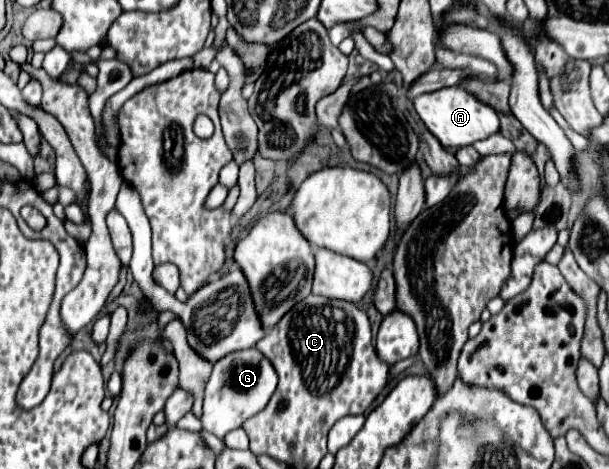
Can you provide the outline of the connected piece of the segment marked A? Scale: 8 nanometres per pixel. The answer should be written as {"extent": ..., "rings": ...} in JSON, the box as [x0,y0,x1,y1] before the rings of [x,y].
{"extent":[413,87,499,149],"rings":[[[445,87],[441,91],[425,93],[413,101],[413,107],[423,125],[441,141],[447,149],[459,149],[479,139],[487,139],[499,131],[499,117],[491,105],[485,105],[463,87]]]}

